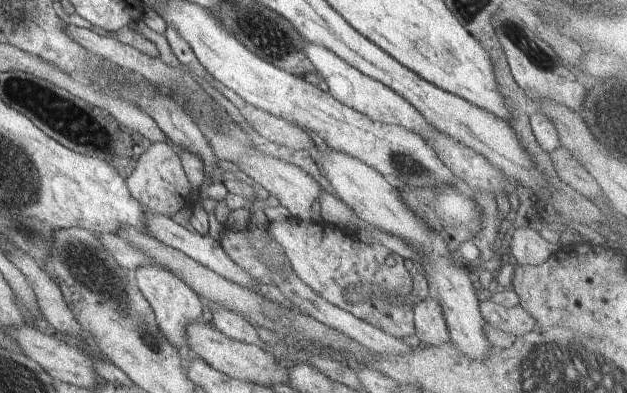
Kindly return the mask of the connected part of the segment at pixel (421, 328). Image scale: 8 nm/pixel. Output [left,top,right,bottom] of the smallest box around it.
[412,297,450,346]

